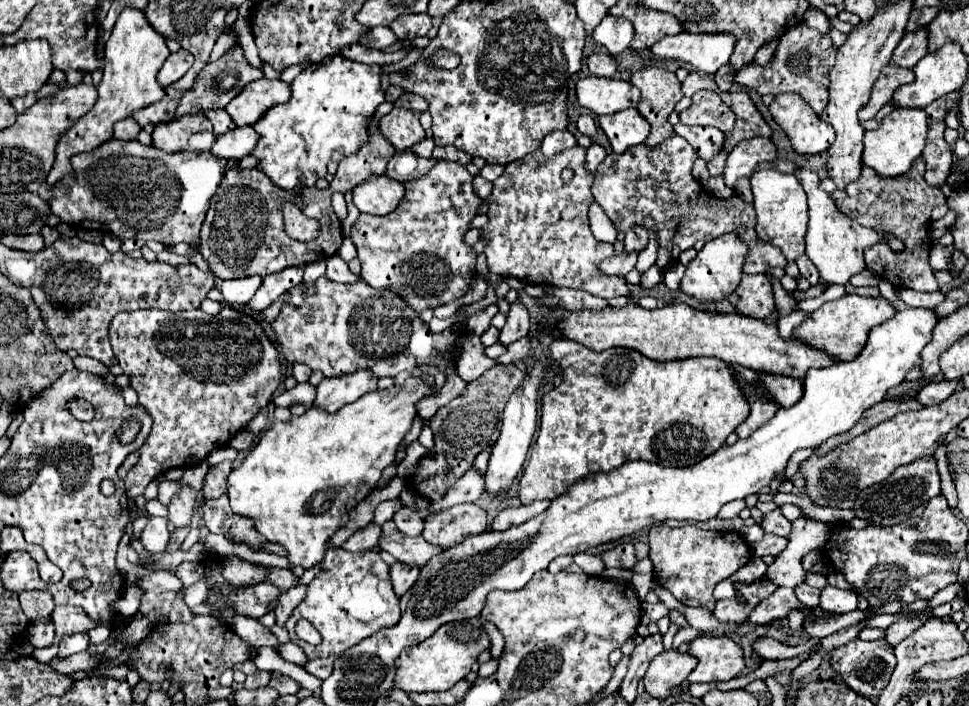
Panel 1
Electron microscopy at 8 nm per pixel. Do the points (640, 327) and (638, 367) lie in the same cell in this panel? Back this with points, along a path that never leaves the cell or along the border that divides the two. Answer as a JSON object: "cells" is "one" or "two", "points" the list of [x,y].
{"cells":"two","points":[[585,346],[597,352],[616,347],[628,348],[640,352],[651,360],[657,360],[657,362],[694,357]]}

